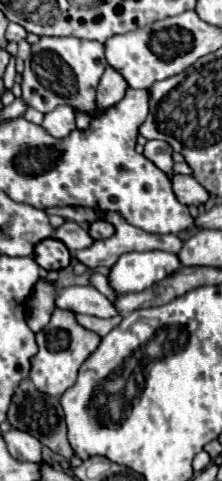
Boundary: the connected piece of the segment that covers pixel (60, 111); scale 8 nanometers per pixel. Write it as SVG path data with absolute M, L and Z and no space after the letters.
M62 104L62 106L58 106L56 110L52 110L50 114L44 116L42 126L44 126L52 136L64 138L64 136L68 136L68 134L76 128L74 118L76 118L76 110L74 110L72 106L68 106L68 104Z

